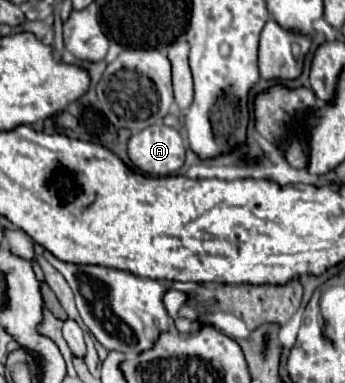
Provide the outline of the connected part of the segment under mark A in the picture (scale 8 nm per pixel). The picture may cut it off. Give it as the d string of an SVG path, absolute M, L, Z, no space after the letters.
M166 125L146 127L128 141L130 161L148 175L174 175L184 165L184 139Z

